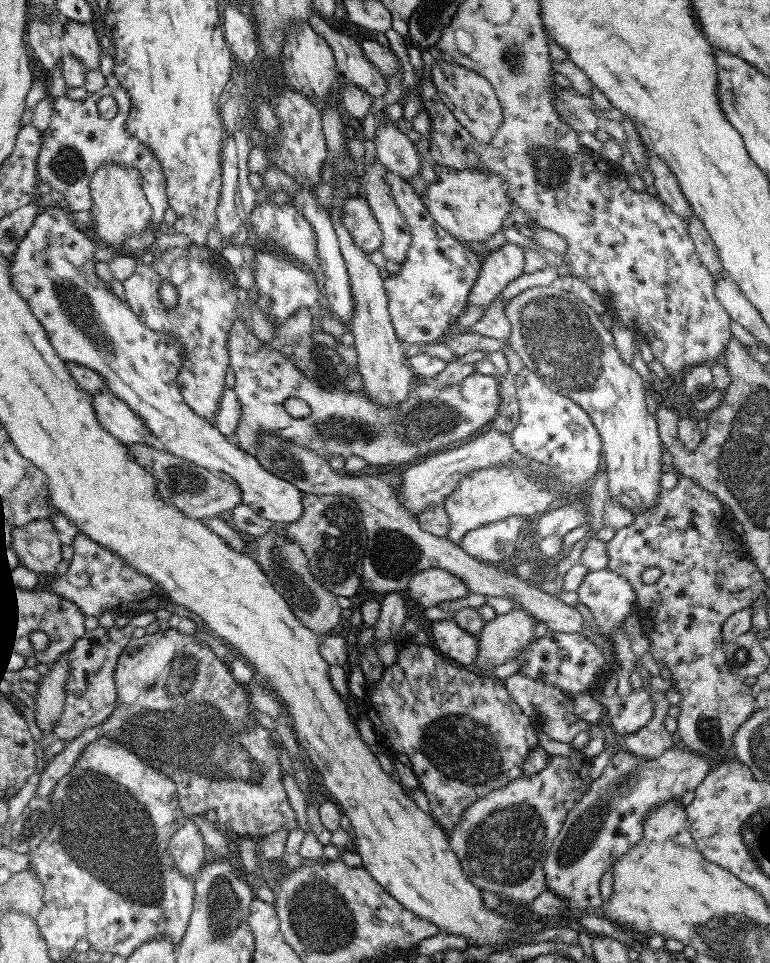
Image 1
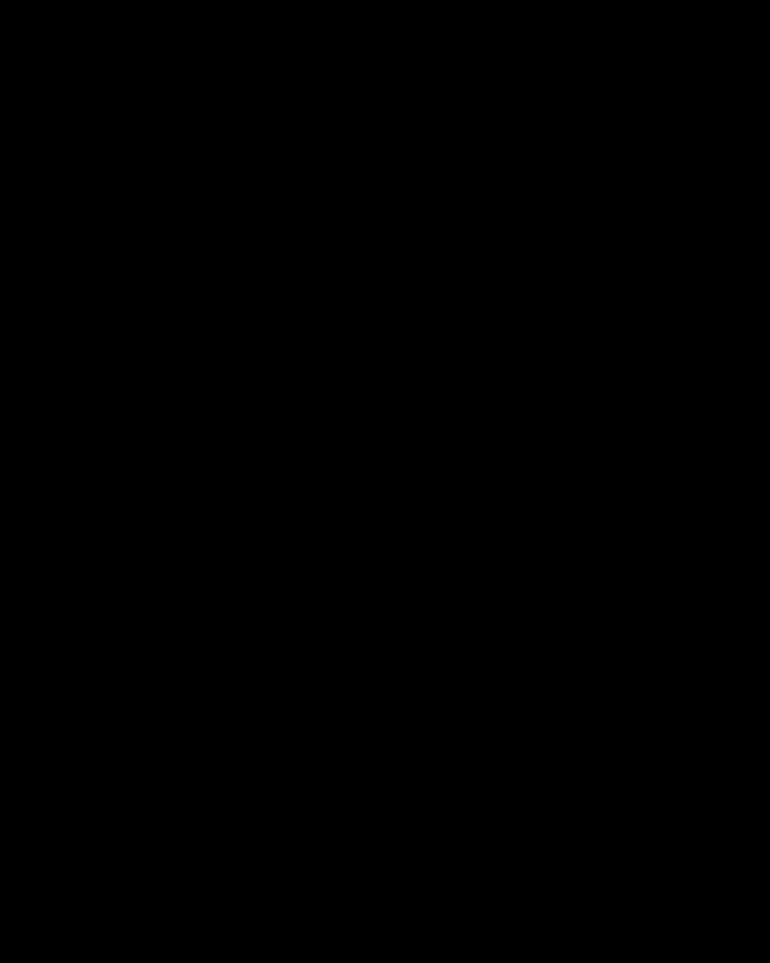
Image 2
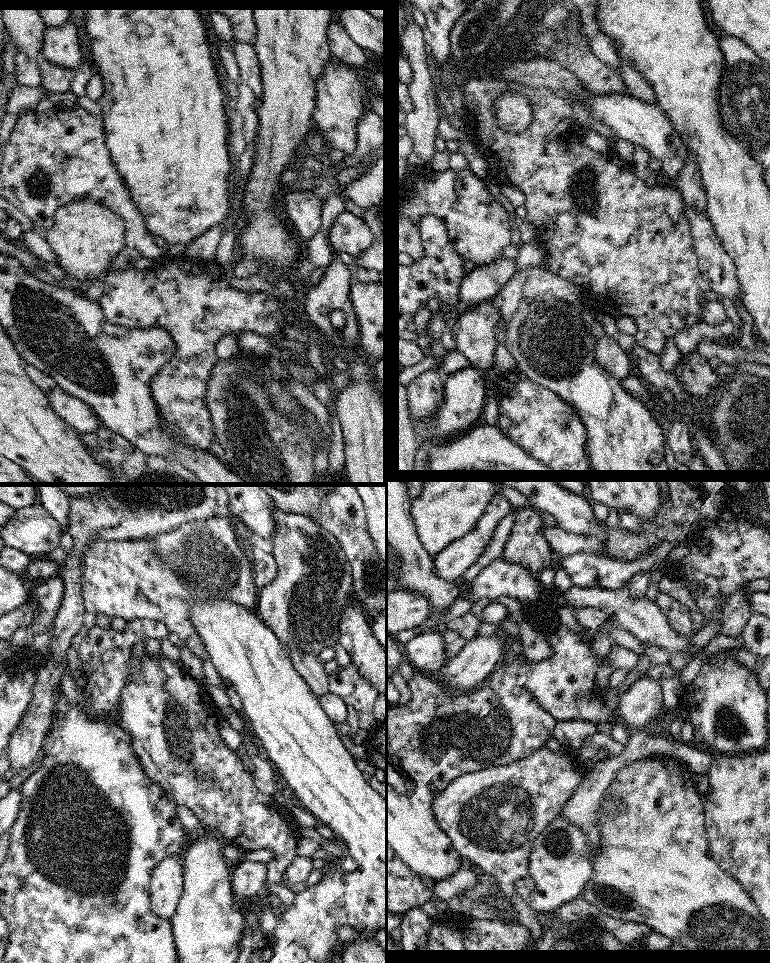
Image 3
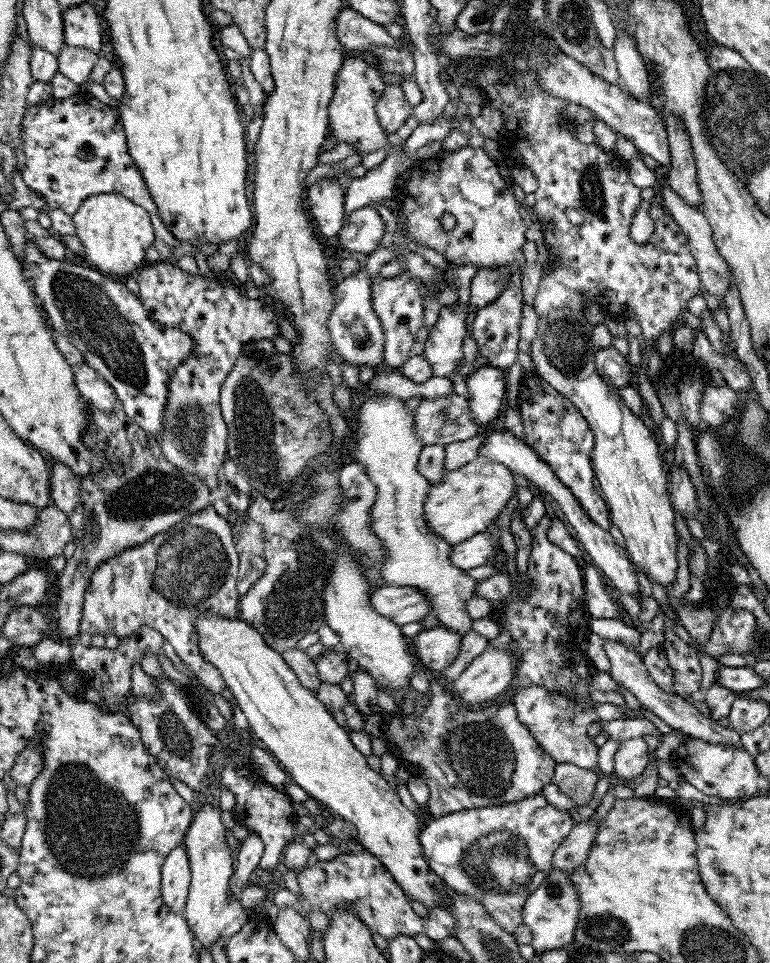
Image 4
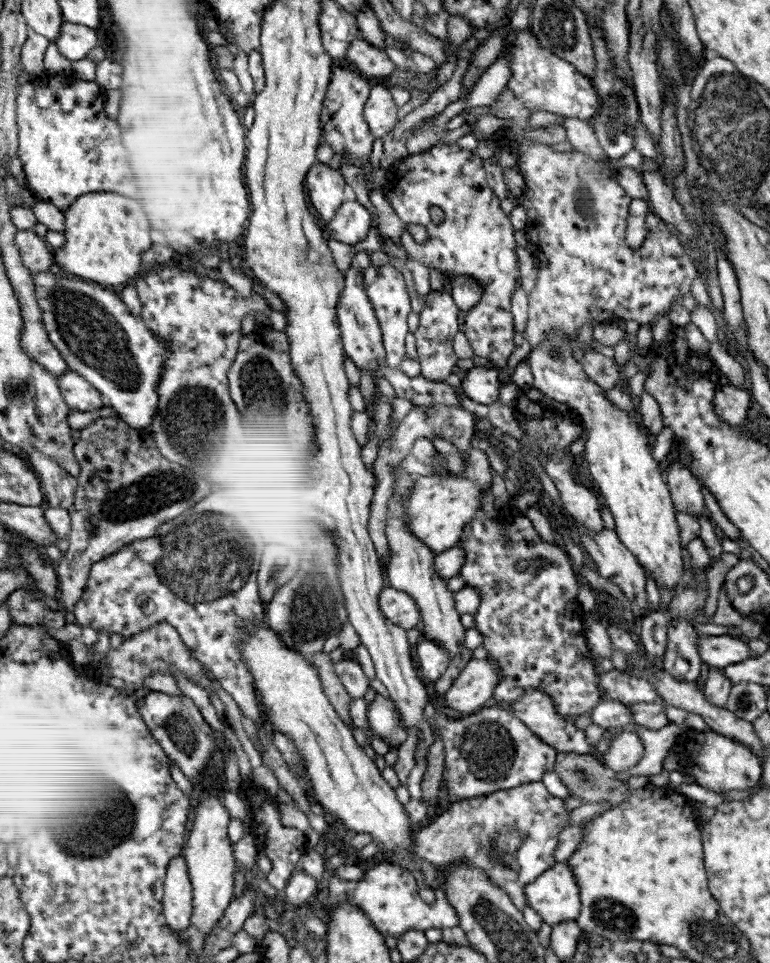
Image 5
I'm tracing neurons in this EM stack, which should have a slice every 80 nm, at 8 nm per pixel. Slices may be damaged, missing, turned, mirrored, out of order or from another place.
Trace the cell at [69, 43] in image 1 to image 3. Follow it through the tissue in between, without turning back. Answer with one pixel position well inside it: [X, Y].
[62, 46]

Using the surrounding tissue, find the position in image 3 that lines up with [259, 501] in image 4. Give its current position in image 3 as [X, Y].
[267, 500]

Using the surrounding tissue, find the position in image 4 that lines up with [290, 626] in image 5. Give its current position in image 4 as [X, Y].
[264, 632]

